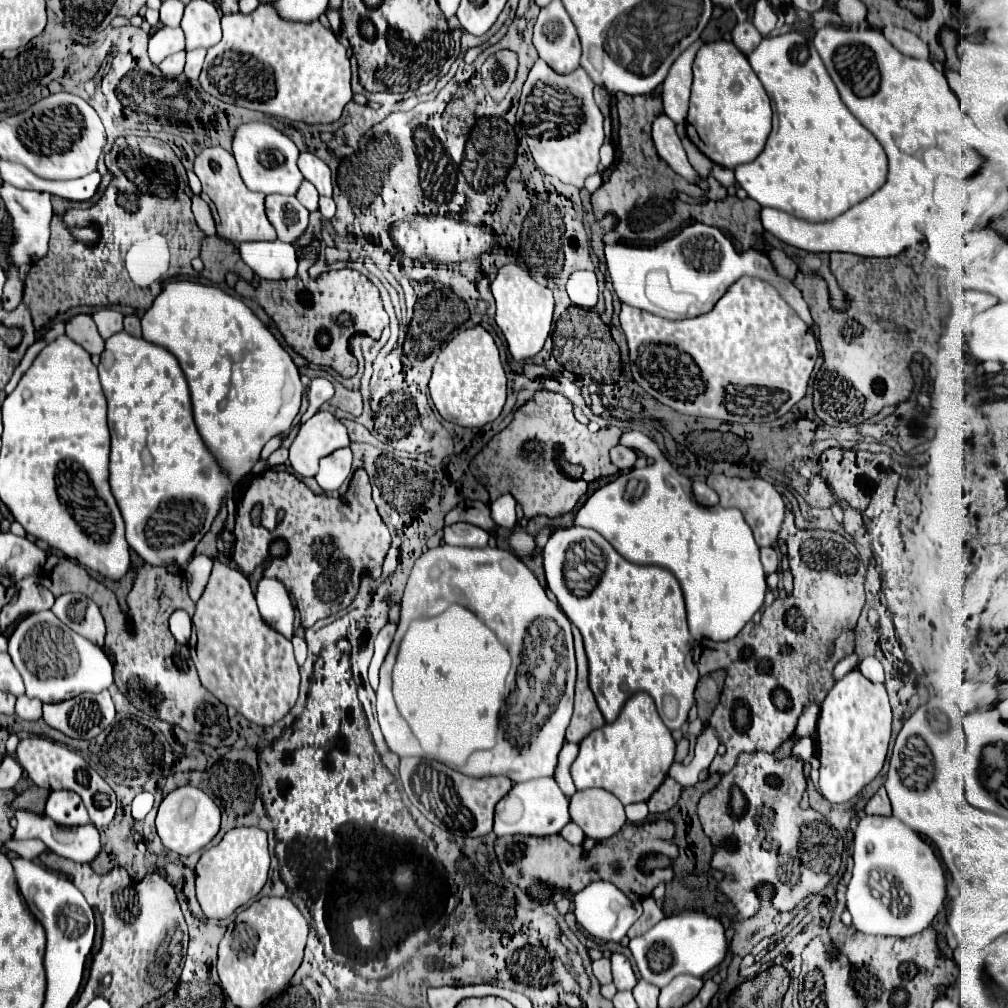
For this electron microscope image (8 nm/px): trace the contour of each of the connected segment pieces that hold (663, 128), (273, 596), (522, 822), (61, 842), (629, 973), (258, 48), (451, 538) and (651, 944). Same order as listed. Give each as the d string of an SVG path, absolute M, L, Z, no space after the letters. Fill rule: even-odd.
M662 116L662 122L652 124L652 138L658 150L658 156L682 178L686 178L692 184L698 184L704 180L688 162L688 156L682 148L682 142L674 130L674 122L668 116Z
M262 578L256 590L256 602L258 602L264 622L270 628L284 634L286 638L292 638L294 610L282 582L272 580L272 578Z
M536 778L524 784L514 784L512 790L496 804L494 834L524 834L524 836L552 836L570 822L568 798L562 794L554 778Z
M23 809L15 812L15 818L17 826L14 838L38 838L48 846L48 850L62 858L92 862L100 852L100 836L94 824L60 826L46 814Z
M614 952L610 956L610 960L612 960L612 976L614 976L616 988L618 990L632 990L636 986L636 976L634 976L630 960L620 952ZM630 982L634 982L634 984L630 984Z
M260 4L252 14L224 14L221 28L224 36L216 46L208 48L200 74L200 84L210 96L226 104L308 124L330 124L338 120L344 106L352 100L350 60L346 56L346 48L336 42L334 32L322 26L322 22L286 22L272 10L272 6Z
M452 524L444 528L444 542L450 546L468 546L468 548L484 548L488 546L490 534L472 524Z
M686 912L678 916L666 916L646 934L632 938L628 948L634 956L640 976L646 982L662 988L680 974L702 978L706 972L718 966L726 956L726 936L724 926L716 918L710 918L702 912ZM652 956L658 960L656 966L652 964Z

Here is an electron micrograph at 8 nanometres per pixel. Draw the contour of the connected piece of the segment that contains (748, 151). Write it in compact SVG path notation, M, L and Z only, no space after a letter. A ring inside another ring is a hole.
M716 40L698 50L692 70L694 82L686 120L688 138L712 162L720 162L720 166L736 168L738 164L752 162L764 150L772 130L772 110L770 98L746 56L732 42ZM734 80L738 80L742 88ZM732 84L736 84L734 91L740 89L740 92L732 92Z

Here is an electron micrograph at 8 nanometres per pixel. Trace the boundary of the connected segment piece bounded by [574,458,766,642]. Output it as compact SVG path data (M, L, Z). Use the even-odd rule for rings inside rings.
M666 458L656 460L646 468L632 468L628 474L620 474L616 480L598 488L578 510L574 522L578 526L594 528L600 532L618 550L618 554L634 564L656 564L670 570L682 586L688 612L688 628L696 640L698 636L714 642L734 638L744 628L744 624L752 620L764 602L766 574L760 564L758 544L754 542L752 530L740 510L700 506L692 496L690 480L682 476Z

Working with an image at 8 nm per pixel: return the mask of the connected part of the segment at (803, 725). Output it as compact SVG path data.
M810 702L798 718L794 738L804 738L804 734L814 736L814 730L816 730L816 724L818 724L818 714L820 714L820 706L816 702Z

